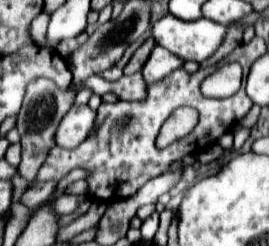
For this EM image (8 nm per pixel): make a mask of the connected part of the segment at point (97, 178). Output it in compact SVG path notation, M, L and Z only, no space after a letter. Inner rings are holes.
M174 70L172 74L164 76L162 80L146 86L146 100L142 102L124 102L118 100L114 104L102 102L96 116L96 126L90 130L88 138L80 142L76 148L66 150L60 146L54 146L42 164L40 172L36 174L36 182L60 182L70 170L74 168L86 168L86 196L90 200L98 202L114 202L114 200L126 200L134 196L148 180L164 174L174 162L182 160L184 156L198 152L200 148L206 148L212 142L212 128L218 140L218 128L216 124L222 124L226 128L234 126L238 120L242 120L248 110L252 108L252 100L246 96L244 88L240 88L234 96L224 100L212 100L204 98L200 94L200 82L206 76L208 70L198 70L196 74L188 74L186 70ZM180 106L196 108L200 118L196 128L186 134L184 138L172 142L166 148L156 146L156 136L166 122L166 118Z

